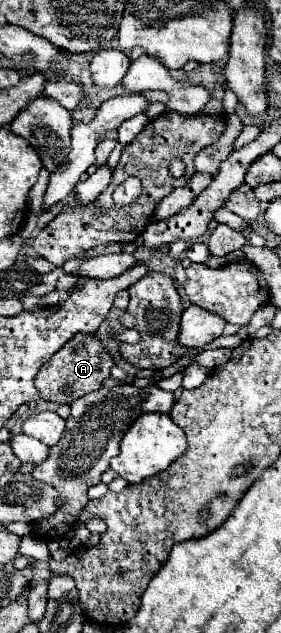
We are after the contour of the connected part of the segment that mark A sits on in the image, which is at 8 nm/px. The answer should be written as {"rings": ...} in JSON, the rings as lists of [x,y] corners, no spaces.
{"rings":[[[79,332],[69,342],[65,342],[65,346],[59,352],[55,352],[55,356],[47,364],[41,366],[41,370],[35,376],[35,386],[43,400],[71,404],[75,398],[101,388],[103,380],[111,378],[113,364],[113,356],[107,352],[97,334]]]}

